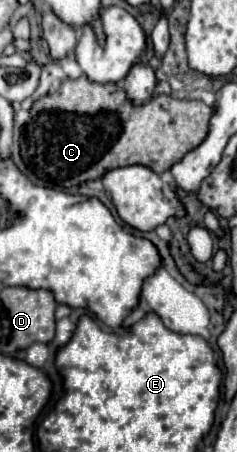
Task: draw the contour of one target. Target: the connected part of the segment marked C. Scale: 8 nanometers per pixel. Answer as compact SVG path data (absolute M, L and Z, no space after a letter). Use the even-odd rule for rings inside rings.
M86 75L68 79L56 93L40 97L30 109L30 121L24 127L22 159L46 185L70 189L90 179L100 179L106 171L126 165L146 165L158 175L184 159L208 135L214 107L196 99L174 99L170 95L152 97L144 105L134 105L126 91L116 83L92 83Z

